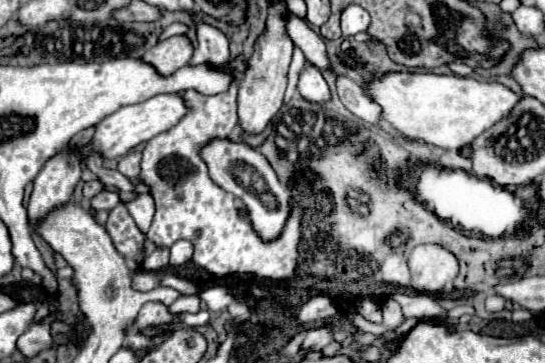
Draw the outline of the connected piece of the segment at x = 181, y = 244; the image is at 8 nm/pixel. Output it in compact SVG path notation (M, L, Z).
M179 240L179 242L175 242L169 248L169 252L171 252L169 264L171 266L181 266L181 264L185 264L185 262L191 260L191 256L193 256L193 244L187 242L187 240Z

